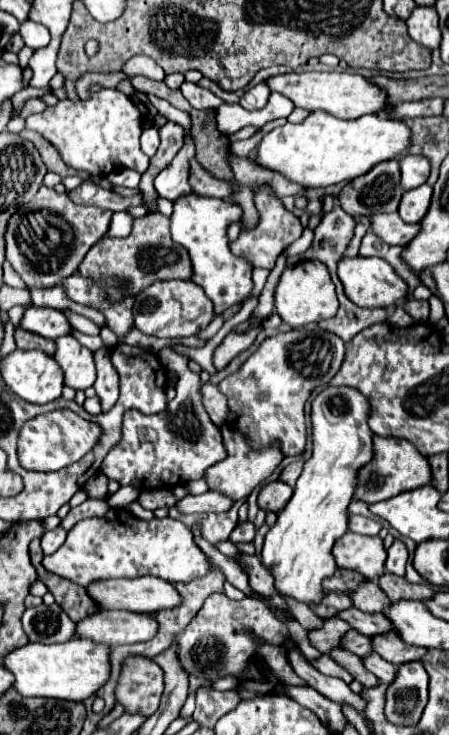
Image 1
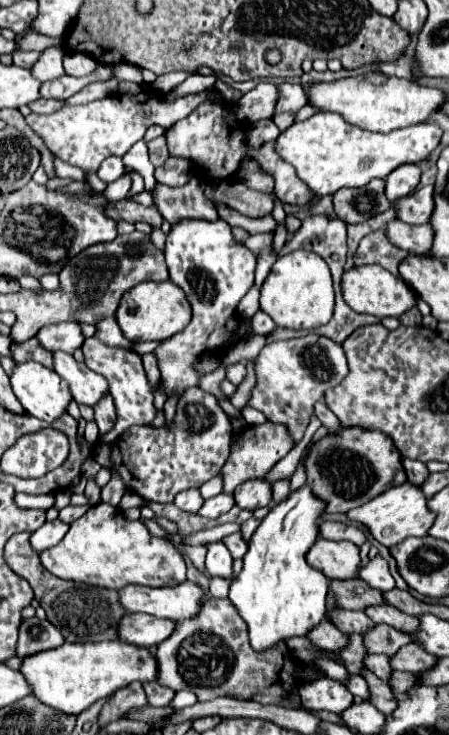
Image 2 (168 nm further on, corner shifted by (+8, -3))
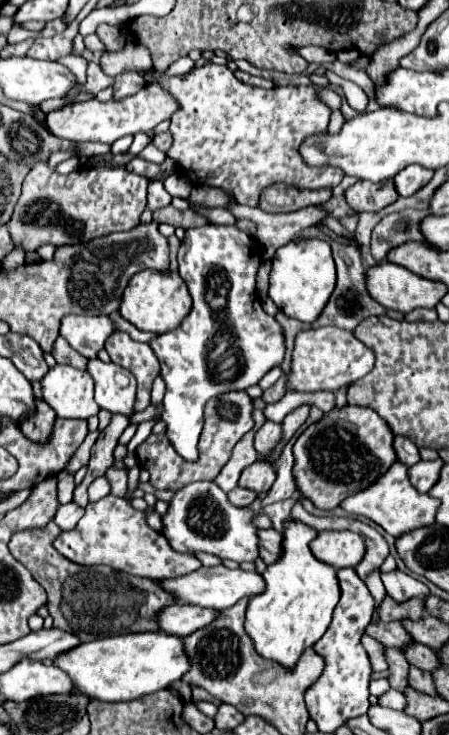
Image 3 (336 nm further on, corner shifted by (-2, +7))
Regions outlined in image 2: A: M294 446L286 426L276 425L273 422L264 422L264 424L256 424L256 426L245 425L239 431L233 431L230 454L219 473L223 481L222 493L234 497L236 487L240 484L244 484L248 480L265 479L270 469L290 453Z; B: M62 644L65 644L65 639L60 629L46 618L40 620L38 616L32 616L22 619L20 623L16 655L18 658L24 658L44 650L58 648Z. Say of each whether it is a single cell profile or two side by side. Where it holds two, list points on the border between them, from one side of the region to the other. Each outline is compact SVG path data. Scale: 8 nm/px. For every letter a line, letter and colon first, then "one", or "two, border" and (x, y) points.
A: one
B: one

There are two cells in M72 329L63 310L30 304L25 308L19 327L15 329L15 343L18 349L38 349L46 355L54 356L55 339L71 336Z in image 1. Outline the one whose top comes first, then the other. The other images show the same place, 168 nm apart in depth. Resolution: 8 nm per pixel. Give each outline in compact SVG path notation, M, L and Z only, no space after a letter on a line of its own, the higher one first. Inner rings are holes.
M31 304L25 308L19 326L21 329L52 341L62 336L71 336L73 332L73 327L63 310L52 309L51 307L35 307Z
M20 326L15 329L15 343L18 349L38 349L51 356L54 356L56 351L55 341L35 335L30 331L21 329Z

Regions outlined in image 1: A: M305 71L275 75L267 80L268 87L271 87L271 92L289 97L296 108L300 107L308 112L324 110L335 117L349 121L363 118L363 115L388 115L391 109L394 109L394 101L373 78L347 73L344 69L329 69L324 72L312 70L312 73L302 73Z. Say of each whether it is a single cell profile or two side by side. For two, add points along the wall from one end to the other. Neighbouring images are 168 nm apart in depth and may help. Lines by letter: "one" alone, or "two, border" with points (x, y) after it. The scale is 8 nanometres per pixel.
A: one

